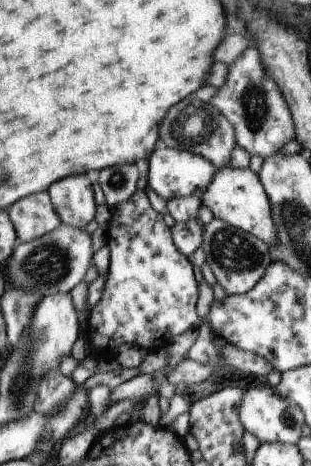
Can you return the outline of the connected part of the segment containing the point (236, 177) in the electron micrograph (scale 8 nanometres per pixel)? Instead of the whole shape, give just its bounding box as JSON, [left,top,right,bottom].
[200,166,279,247]

